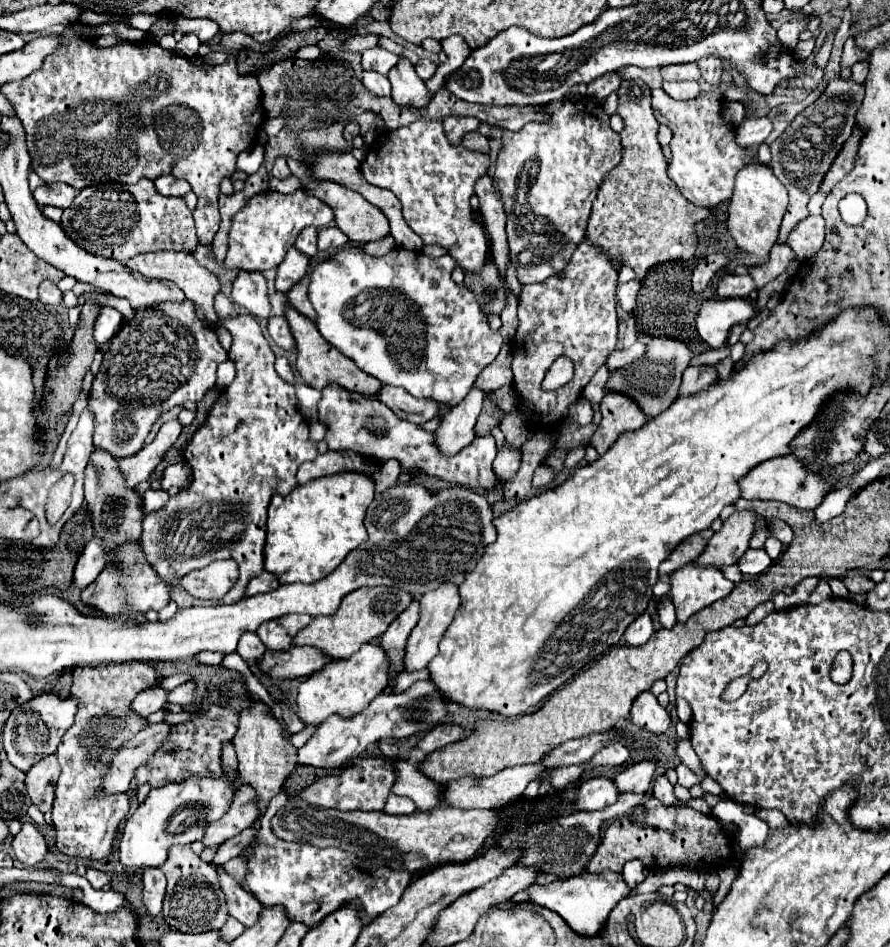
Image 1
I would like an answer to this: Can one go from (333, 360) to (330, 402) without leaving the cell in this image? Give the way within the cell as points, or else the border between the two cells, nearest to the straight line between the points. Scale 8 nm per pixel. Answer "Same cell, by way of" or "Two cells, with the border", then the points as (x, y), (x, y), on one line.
Two cells, with the border (321, 390), (328, 386), (329, 383), (338, 383), (345, 387), (345, 389), (350, 389), (351, 391), (358, 391), (360, 394), (369, 397), (375, 397)

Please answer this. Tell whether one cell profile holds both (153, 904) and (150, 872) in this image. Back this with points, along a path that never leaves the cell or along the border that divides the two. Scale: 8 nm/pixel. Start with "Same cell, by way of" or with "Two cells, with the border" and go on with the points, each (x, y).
Same cell, by way of (154, 902), (151, 888)

